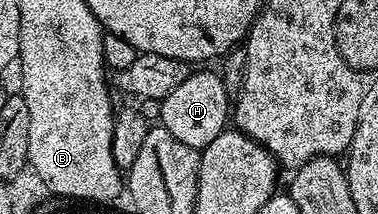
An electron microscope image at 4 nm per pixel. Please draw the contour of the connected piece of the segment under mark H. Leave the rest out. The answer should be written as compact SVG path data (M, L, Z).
M212 68L197 69L200 70L197 74L196 71L189 73L188 78L182 80L182 84L178 84L178 88L174 88L174 92L170 92L170 96L166 96L161 102L158 117L159 125L164 126L170 136L182 140L182 144L194 148L197 152L205 150L210 140L221 134L230 122L228 89L224 86L223 77L217 71L215 74L208 69Z

